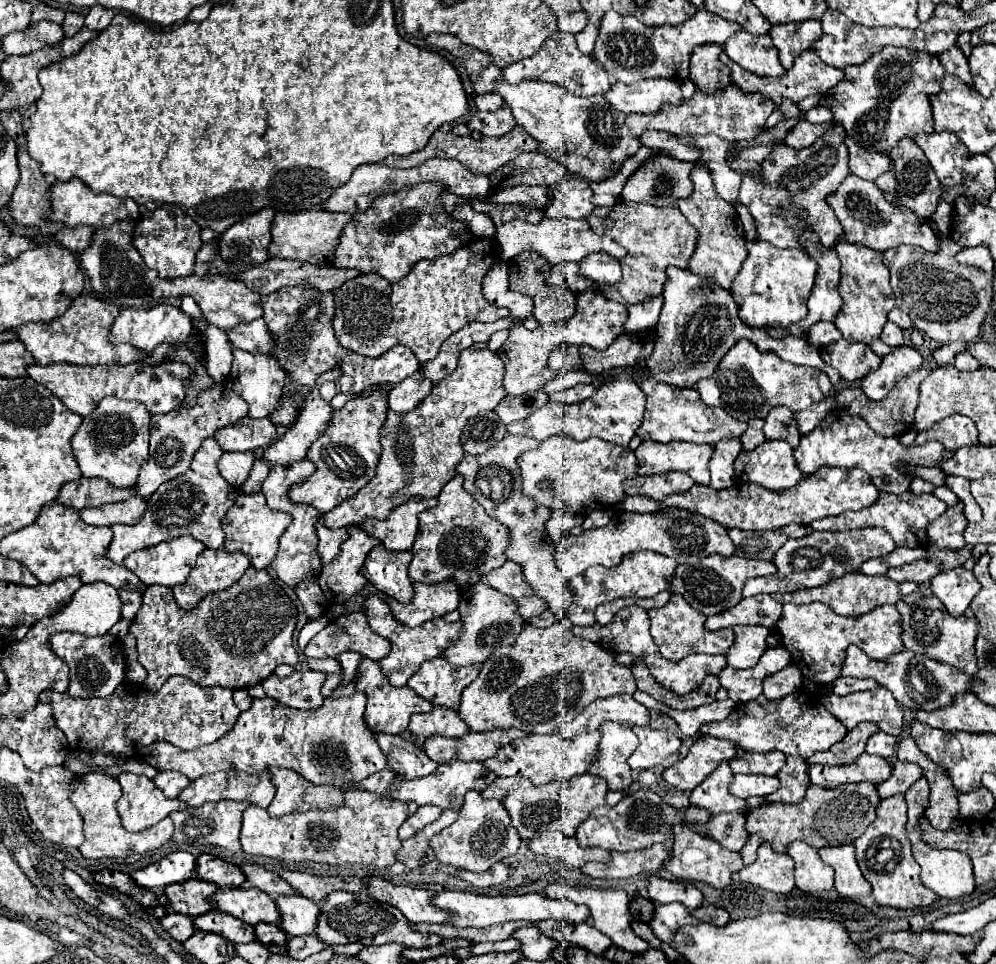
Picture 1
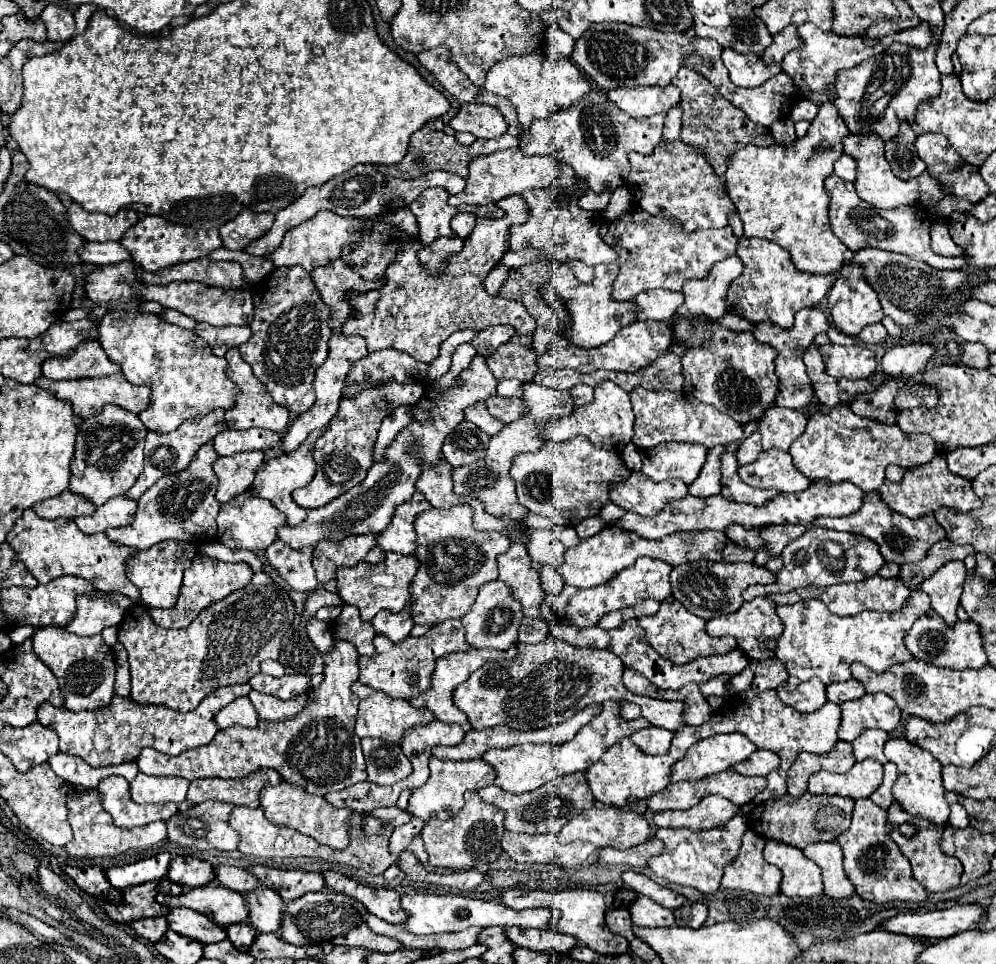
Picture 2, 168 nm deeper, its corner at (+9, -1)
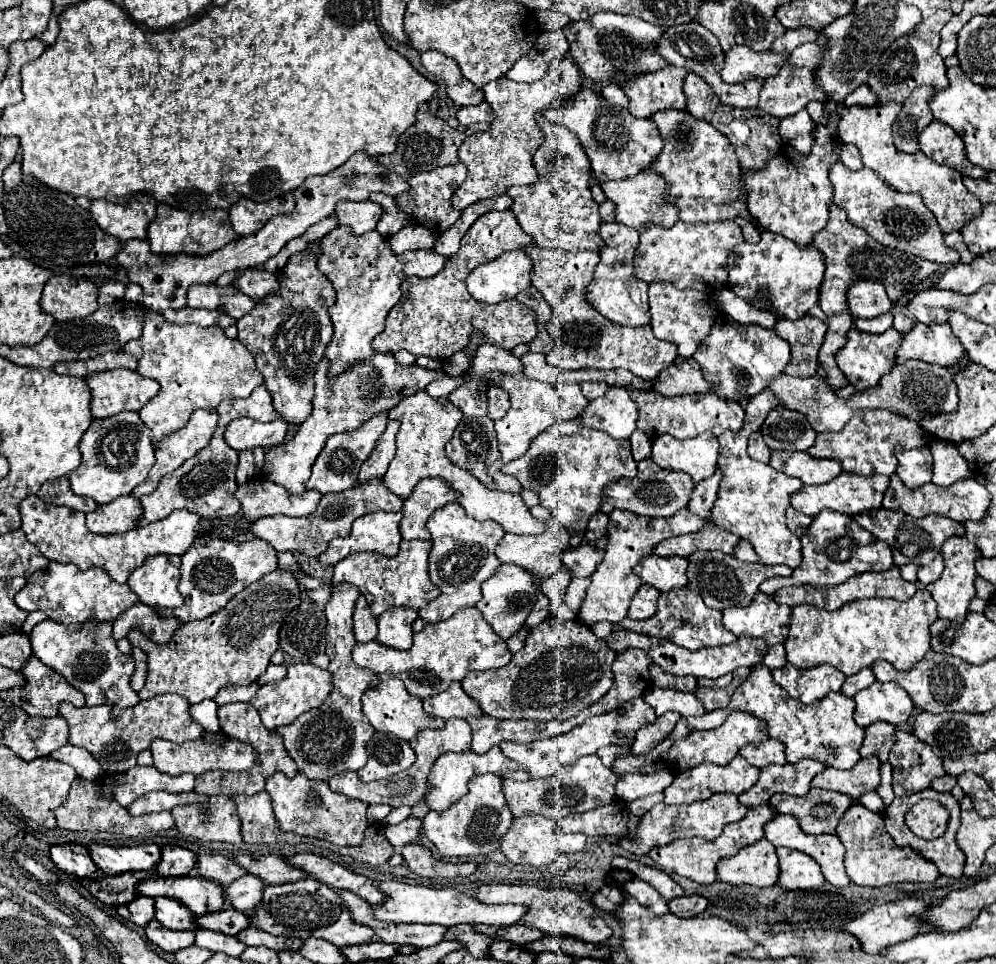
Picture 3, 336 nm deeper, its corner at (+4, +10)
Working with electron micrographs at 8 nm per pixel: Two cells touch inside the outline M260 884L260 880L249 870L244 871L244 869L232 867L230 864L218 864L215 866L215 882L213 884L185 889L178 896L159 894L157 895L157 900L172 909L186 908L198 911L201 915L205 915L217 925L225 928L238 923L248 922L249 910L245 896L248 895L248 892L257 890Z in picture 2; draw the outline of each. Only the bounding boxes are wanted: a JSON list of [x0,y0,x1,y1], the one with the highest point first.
[[215,864,260,896],[157,883,249,928]]

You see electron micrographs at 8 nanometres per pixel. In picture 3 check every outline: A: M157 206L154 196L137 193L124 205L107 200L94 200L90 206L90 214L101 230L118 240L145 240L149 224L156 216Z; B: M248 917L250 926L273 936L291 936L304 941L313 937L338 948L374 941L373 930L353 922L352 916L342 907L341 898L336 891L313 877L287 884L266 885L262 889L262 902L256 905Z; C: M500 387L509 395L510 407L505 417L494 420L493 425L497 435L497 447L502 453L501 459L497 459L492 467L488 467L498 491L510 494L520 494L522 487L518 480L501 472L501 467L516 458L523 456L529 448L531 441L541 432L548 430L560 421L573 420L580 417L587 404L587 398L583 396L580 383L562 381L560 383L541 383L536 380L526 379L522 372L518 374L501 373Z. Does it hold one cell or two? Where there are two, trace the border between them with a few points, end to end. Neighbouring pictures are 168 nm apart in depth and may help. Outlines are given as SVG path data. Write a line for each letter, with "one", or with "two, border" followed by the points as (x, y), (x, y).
A: one
B: one
C: one

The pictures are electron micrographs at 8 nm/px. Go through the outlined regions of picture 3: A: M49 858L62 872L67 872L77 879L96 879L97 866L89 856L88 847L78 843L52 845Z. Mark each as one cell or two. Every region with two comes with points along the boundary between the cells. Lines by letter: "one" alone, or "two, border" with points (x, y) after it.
A: one

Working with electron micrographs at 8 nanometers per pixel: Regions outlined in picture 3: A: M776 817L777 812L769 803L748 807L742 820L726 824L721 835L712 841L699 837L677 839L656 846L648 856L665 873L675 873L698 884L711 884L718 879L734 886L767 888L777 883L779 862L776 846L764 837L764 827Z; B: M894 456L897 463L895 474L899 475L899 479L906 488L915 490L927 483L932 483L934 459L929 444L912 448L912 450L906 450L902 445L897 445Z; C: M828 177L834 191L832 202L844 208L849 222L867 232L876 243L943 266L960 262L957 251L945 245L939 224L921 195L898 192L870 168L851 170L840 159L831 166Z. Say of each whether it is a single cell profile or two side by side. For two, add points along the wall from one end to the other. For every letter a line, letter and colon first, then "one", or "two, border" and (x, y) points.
A: two, border (763, 837), (754, 843), (738, 848), (729, 856), (724, 856), (715, 865), (717, 878)
B: one
C: one

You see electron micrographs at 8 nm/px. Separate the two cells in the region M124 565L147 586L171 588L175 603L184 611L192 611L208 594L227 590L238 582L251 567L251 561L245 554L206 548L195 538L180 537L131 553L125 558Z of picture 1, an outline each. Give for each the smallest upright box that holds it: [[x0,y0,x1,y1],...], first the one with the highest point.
[[124,538,206,588],[171,548,251,611]]

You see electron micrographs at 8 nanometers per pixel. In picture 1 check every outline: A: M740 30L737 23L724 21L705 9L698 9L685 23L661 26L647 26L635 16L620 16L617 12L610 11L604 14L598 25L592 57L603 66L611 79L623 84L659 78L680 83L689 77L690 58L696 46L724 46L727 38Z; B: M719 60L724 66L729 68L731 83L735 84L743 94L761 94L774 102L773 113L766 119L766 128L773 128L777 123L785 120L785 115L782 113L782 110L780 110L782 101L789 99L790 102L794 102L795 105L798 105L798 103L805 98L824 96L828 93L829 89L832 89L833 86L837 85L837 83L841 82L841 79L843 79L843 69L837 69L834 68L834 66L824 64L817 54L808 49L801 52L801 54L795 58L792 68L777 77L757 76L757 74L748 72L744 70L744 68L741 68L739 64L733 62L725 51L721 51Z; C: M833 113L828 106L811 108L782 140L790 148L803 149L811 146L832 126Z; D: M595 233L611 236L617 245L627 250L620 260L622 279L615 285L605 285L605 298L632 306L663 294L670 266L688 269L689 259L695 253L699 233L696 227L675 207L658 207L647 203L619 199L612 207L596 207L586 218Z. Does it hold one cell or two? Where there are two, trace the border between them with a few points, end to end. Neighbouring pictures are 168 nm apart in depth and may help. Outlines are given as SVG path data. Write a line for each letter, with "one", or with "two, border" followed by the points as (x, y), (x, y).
A: one
B: one
C: two, border (802, 118), (811, 123), (831, 122)
D: one

